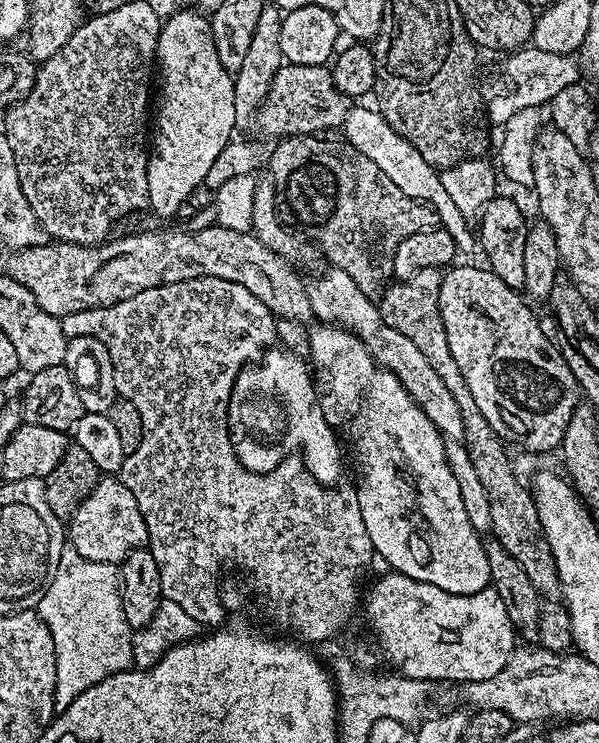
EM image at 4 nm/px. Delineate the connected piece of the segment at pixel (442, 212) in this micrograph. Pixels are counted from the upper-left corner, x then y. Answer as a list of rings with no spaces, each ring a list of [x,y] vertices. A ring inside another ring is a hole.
[[[355,105],[349,109],[347,118],[344,119],[342,125],[342,132],[346,134],[344,136],[345,141],[354,146],[360,154],[365,154],[366,158],[370,158],[407,197],[432,208],[441,227],[444,227],[451,234],[459,249],[464,250],[472,244],[475,245],[476,238],[473,229],[471,232],[468,226],[468,218],[451,201],[450,194],[447,193],[442,184],[440,172],[428,164],[417,151],[417,148],[405,137],[399,135],[377,109],[370,108],[356,107]]]

